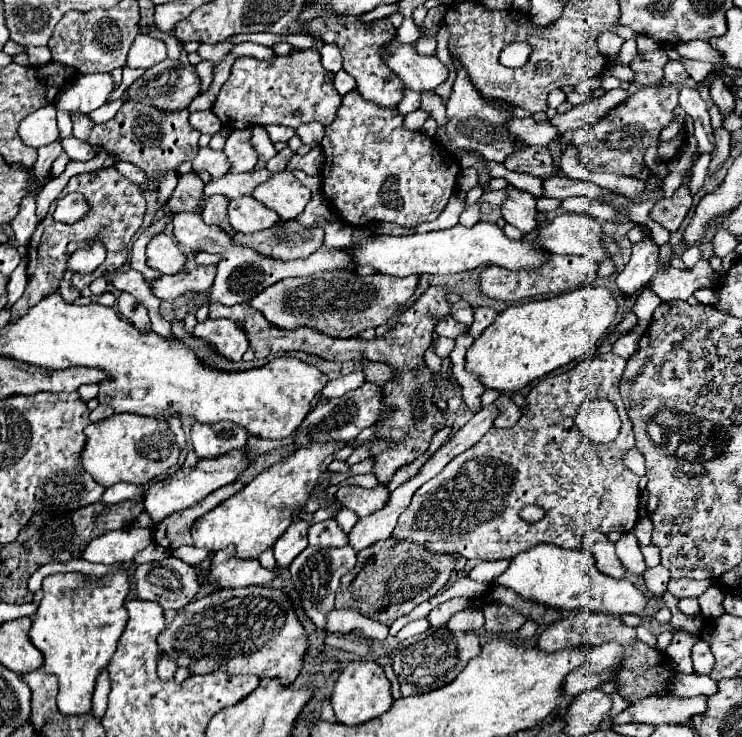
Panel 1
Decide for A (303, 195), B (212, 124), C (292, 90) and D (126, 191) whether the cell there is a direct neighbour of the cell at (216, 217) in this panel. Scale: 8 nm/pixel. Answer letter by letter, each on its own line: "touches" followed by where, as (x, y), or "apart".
A: apart
B: apart
C: apart
D: apart

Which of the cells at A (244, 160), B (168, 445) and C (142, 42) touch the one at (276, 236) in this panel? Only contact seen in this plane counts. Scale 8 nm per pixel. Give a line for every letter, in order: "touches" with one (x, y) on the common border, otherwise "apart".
A: apart
B: apart
C: apart

